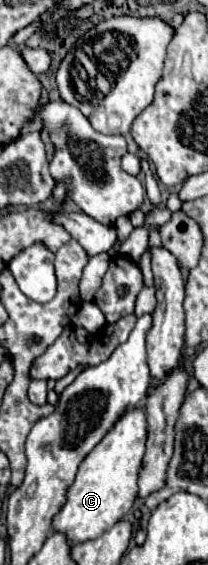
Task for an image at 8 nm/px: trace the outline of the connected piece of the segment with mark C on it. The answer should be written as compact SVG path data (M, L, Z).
M141 407L131 409L117 425L95 445L95 449L83 459L73 485L67 489L65 505L51 519L53 531L67 537L69 545L97 539L111 529L137 499L137 473L141 469L141 457L145 455L145 411Z

